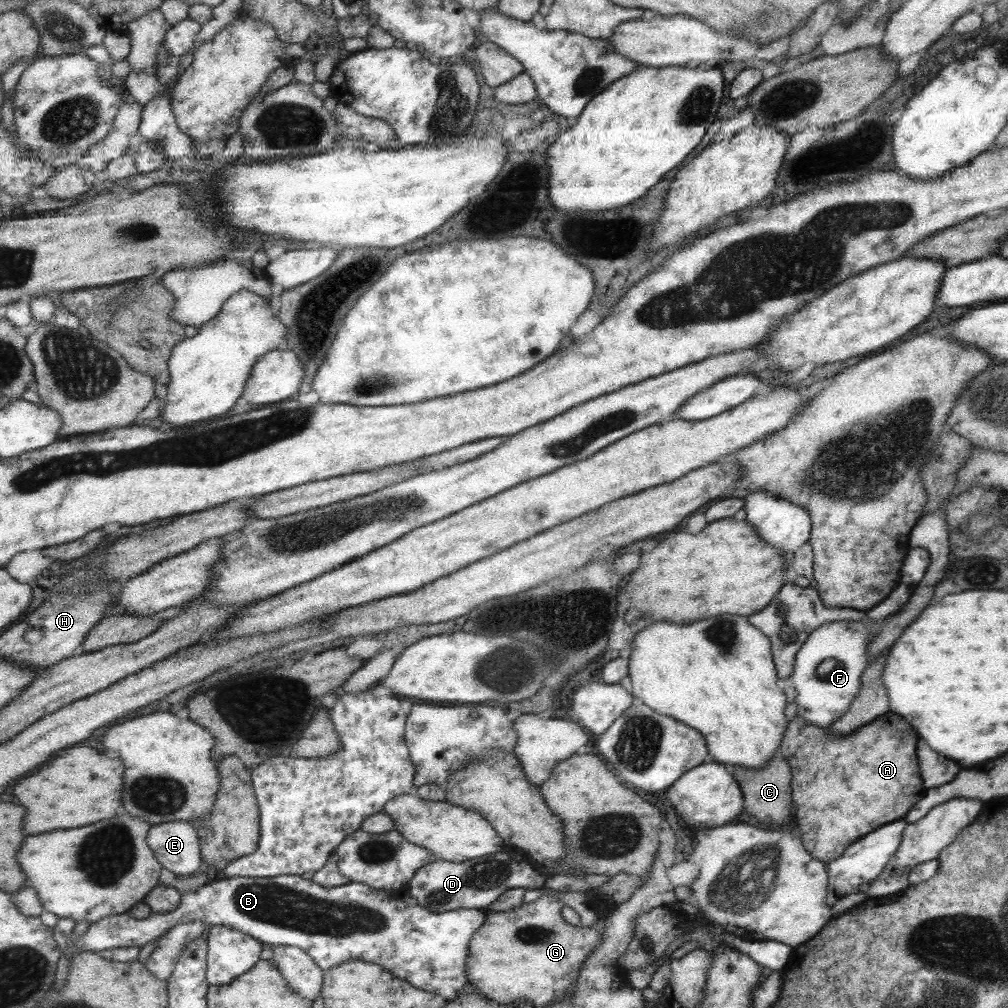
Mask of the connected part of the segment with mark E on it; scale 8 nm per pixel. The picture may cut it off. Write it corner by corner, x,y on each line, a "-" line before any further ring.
175,821
150,825
147,842
161,867
177,877
197,874
201,866
200,844
191,823

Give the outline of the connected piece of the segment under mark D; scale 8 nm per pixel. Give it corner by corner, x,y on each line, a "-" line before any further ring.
498,852
463,862
436,859
431,864
422,866
405,887
419,906
439,914
455,909
480,910
495,903
507,889
541,889
545,880
545,875
534,872
525,861
515,862
509,854

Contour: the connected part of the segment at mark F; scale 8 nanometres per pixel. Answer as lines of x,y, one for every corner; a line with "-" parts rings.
851,621
827,622
818,626
796,652
793,672
788,680
795,690
797,714
813,726
829,727
850,708
858,696
862,673
868,665
870,640
875,626

